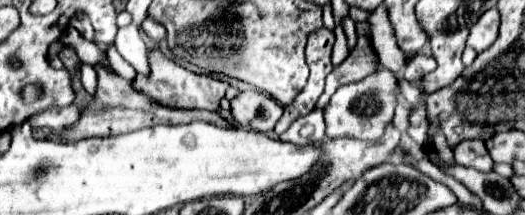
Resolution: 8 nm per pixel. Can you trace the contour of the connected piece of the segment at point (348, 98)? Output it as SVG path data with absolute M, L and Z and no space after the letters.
M385 67L377 69L375 73L367 75L361 81L339 87L323 111L325 125L327 125L325 135L329 139L351 137L351 139L361 139L361 141L378 140L383 135L386 126L392 121L400 96L397 73Z

